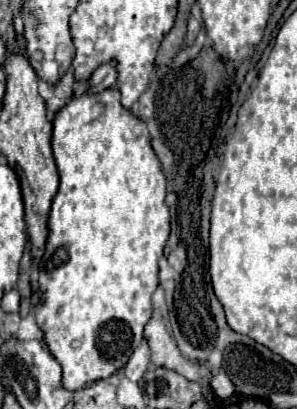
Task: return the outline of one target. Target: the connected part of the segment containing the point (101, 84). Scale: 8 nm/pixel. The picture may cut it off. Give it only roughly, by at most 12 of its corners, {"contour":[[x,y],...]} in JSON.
{"contour":[[115,61],[97,67],[87,83],[89,93],[113,87]]}

